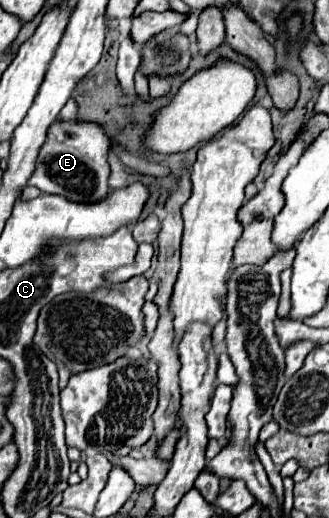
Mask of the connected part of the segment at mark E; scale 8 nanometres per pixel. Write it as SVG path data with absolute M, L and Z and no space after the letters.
M55 121L49 131L47 131L47 139L39 151L37 157L37 165L35 165L35 173L29 177L27 185L37 185L43 193L59 193L65 197L71 197L71 201L83 201L83 199L91 199L97 201L99 197L105 197L109 193L109 185L107 185L107 177L109 177L109 137L105 135L105 131L101 129L101 125L89 123L85 125L83 121Z

